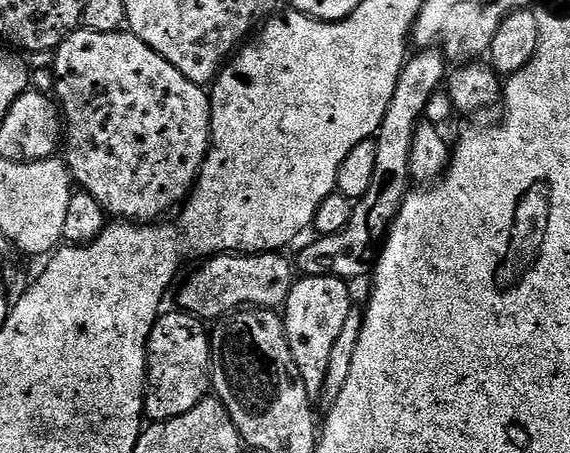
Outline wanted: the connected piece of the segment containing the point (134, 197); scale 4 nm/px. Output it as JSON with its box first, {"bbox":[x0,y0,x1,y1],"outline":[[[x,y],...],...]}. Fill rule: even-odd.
{"bbox":[54,27,212,219],"outline":[[[81,27],[62,42],[60,48],[55,50],[54,57],[56,57],[54,97],[62,110],[62,121],[66,126],[66,149],[68,145],[66,164],[71,180],[79,188],[94,195],[94,199],[100,201],[105,214],[116,219],[152,219],[155,218],[152,217],[155,213],[160,213],[163,209],[174,208],[175,210],[191,194],[196,179],[200,175],[200,166],[204,164],[204,158],[208,156],[212,136],[212,107],[209,94],[201,86],[190,83],[190,79],[186,79],[182,71],[178,71],[169,61],[162,59],[162,55],[158,55],[149,45],[142,43],[128,31],[99,33],[93,29]]]}

